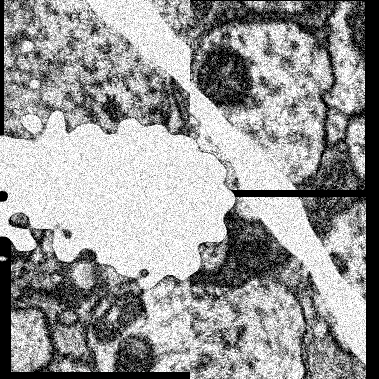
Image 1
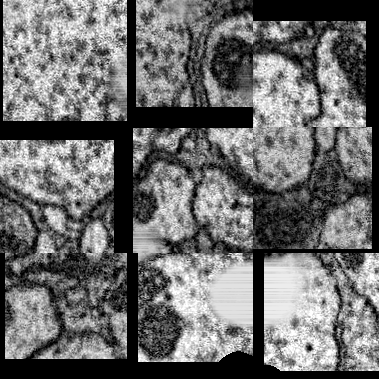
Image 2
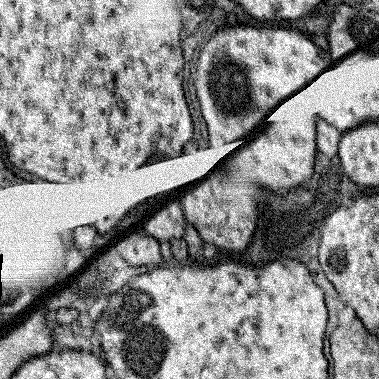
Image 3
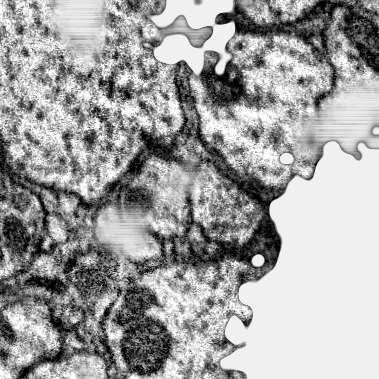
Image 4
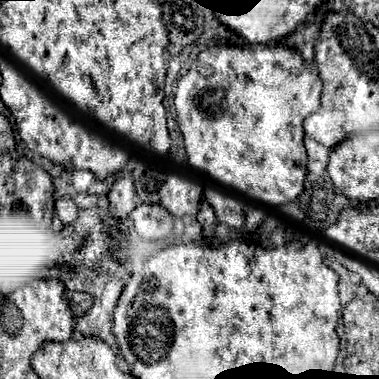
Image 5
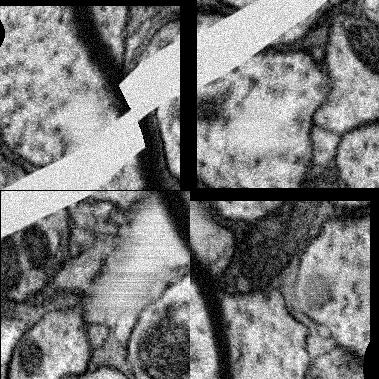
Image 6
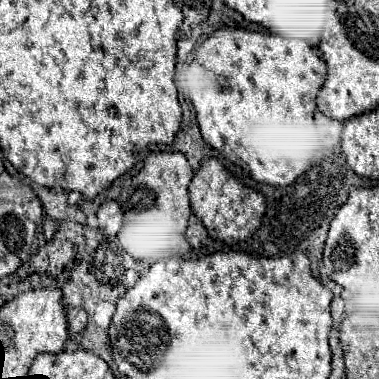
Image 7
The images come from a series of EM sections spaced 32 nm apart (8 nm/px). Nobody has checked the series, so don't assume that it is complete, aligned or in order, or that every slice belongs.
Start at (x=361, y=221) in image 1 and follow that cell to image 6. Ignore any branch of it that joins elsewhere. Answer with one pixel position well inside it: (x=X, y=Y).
(x=349, y=281)

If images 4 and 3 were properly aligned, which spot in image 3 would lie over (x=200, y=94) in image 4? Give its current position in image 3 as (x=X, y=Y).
(x=207, y=100)

